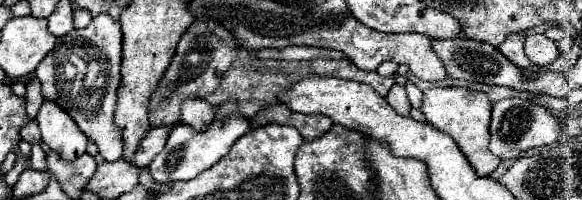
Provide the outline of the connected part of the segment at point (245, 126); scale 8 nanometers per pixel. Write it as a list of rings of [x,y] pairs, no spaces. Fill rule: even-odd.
[[[232,101],[224,103],[220,107],[220,111],[216,113],[212,125],[206,129],[206,133],[196,133],[188,125],[174,127],[174,131],[168,135],[168,143],[166,143],[164,151],[160,151],[160,155],[156,155],[156,159],[148,165],[148,171],[150,171],[152,179],[156,183],[158,181],[162,181],[162,183],[188,181],[188,179],[194,179],[204,169],[212,167],[218,159],[222,159],[230,151],[232,143],[250,131],[250,121],[246,117],[234,115],[236,109],[238,109],[236,103],[232,103]]]

